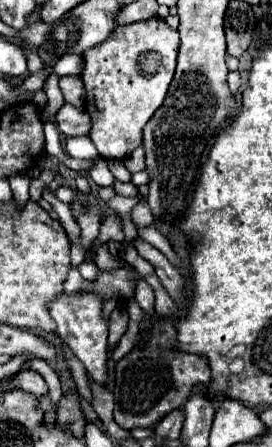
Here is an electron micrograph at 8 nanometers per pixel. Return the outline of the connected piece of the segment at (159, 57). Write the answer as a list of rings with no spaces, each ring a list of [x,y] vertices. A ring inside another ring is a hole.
[[[151,18],[115,28],[115,36],[83,52],[85,110],[91,116],[91,132],[101,158],[125,160],[141,146],[143,126],[163,104],[171,84],[179,50],[179,32],[169,28],[165,20]]]

